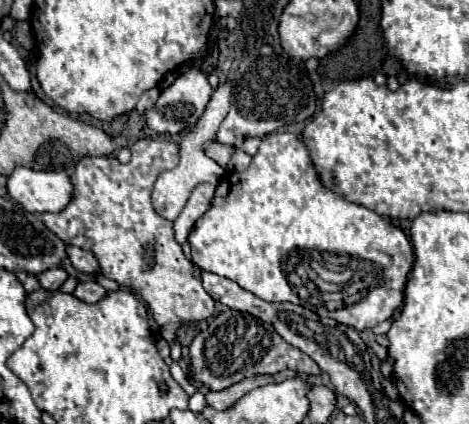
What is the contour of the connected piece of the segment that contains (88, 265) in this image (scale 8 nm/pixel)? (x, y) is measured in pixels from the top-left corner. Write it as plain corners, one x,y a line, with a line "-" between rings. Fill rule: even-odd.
67,247
67,255
69,255
71,265
77,271
83,271
83,273
97,273
99,271
99,265
97,265
97,259
93,257
93,253
83,251
79,247

